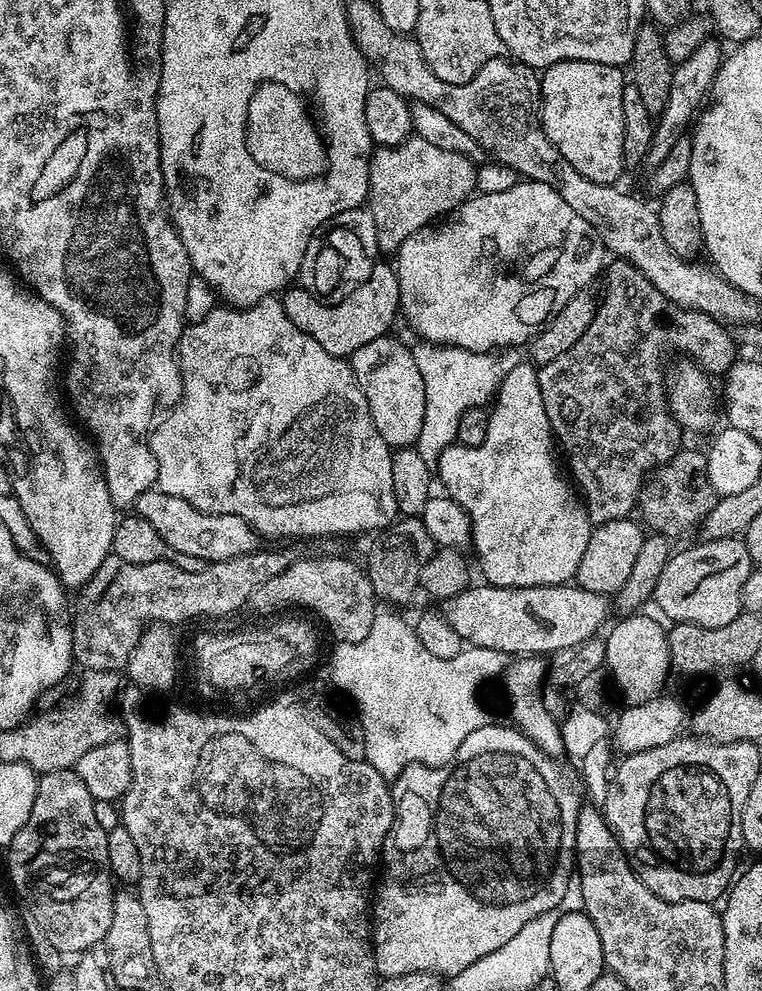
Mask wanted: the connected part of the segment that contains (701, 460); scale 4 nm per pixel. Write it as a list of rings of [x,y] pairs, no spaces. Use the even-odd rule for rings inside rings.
[[[681,450],[670,462],[666,462],[647,477],[640,490],[638,512],[644,515],[643,523],[653,533],[675,538],[679,532],[690,531],[695,524],[696,527],[703,525],[704,515],[716,505],[717,499],[716,492],[708,481],[707,455],[703,451]]]

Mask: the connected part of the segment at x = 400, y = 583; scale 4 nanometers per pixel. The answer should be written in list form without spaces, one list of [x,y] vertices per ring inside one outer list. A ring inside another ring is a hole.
[[[408,516],[397,519],[372,546],[364,569],[379,601],[404,604],[419,587],[422,566],[438,550],[436,543],[424,528],[421,517]]]

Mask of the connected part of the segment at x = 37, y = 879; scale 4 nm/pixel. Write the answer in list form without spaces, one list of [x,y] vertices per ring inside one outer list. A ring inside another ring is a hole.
[[[67,768],[66,770],[45,772],[36,781],[34,810],[30,810],[30,818],[26,818],[26,826],[22,826],[22,830],[18,830],[18,834],[14,834],[12,841],[6,845],[6,852],[8,852],[8,876],[12,879],[13,890],[20,895],[21,900],[28,907],[33,920],[40,927],[41,934],[48,939],[49,946],[57,948],[60,952],[84,954],[92,950],[95,944],[97,947],[103,941],[106,930],[110,930],[110,918],[114,918],[114,898],[116,897],[116,892],[114,887],[112,888],[114,877],[107,853],[107,831],[105,826],[100,825],[100,820],[96,817],[96,808],[98,808],[97,801],[93,800],[90,790],[86,790],[86,785],[82,782],[82,778],[78,778],[76,771]]]

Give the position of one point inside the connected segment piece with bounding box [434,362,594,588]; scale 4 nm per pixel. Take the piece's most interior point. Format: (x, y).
(510, 487)

